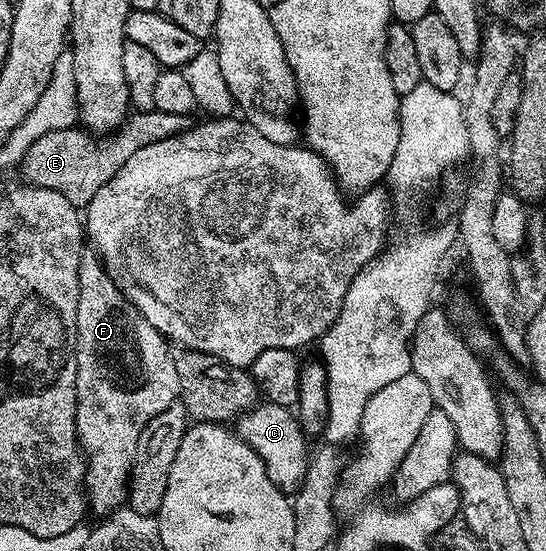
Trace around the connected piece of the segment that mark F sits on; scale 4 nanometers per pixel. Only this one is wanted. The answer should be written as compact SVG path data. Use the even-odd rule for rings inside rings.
M84 251L80 254L80 266L78 267L78 319L76 320L76 438L80 441L80 448L86 458L84 471L84 492L88 499L88 509L97 513L97 518L109 517L115 509L121 508L128 500L128 478L132 476L132 460L138 451L138 435L154 419L154 415L162 415L166 407L177 404L180 395L180 380L176 370L176 359L169 342L161 333L151 325L147 319L134 307L134 303L128 301L128 297L110 279L110 275L104 270L104 264L95 252Z

